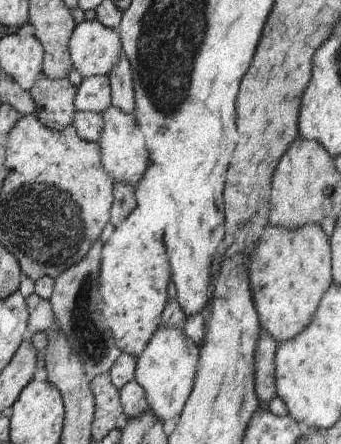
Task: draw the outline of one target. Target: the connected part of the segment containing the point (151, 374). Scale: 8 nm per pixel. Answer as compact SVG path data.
M160 325L151 335L144 351L137 357L135 380L145 391L149 409L163 423L178 418L193 390L199 363L199 347L184 330Z

